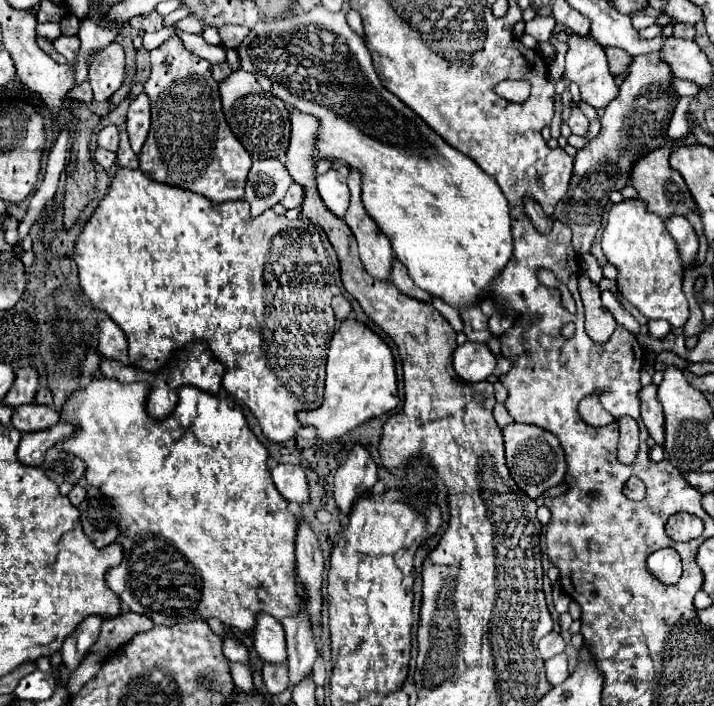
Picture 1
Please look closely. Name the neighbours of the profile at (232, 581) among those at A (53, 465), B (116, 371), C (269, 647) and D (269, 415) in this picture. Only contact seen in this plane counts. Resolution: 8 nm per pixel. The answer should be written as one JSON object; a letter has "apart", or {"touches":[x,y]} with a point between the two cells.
{"A":{"touches":[76,455]},"B":{"touches":[116,379]},"C":{"touches":[265,612]},"D":{"touches":[235,399]}}

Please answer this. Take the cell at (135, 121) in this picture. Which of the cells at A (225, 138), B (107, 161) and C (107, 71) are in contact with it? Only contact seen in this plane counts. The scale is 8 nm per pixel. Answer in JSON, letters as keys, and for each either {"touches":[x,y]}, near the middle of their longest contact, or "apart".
{"A":{"touches":[150,120]},"B":"apart","C":"apart"}

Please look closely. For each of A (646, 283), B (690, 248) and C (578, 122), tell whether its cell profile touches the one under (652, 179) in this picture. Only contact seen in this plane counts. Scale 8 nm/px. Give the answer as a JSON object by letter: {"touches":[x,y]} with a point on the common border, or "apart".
{"A":{"touches":[648,210]},"B":{"touches":[675,214]},"C":"apart"}

